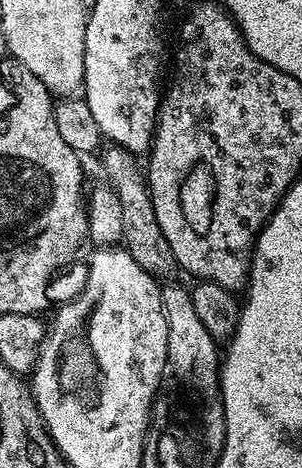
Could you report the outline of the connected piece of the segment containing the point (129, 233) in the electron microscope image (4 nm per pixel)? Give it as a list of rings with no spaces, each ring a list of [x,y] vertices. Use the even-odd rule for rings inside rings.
[[[112,144],[106,146],[100,152],[100,155],[101,167],[106,175],[104,178],[117,194],[118,199],[121,202],[122,244],[124,249],[126,249],[130,257],[134,259],[134,262],[151,276],[163,279],[163,276],[169,275],[173,271],[176,272],[177,266],[175,264],[175,256],[169,248],[168,240],[165,239],[165,235],[161,231],[160,224],[157,223],[156,213],[153,211],[151,195],[147,190],[146,180],[142,173],[140,164],[138,167],[136,163],[136,161],[138,161],[136,156],[128,152],[127,149],[123,149],[119,145]]]

